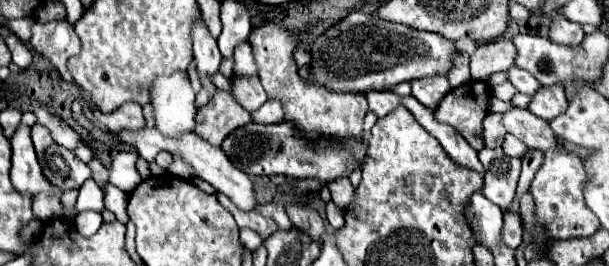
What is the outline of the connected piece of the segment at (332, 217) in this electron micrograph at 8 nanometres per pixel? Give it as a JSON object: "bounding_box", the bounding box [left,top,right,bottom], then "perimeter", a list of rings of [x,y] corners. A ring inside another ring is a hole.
{"bounding_box":[325,200,345,230],"perimeter":[[[331,200],[327,202],[325,211],[327,220],[334,229],[338,230],[343,227],[345,223],[344,213],[334,205],[334,202]]]}

